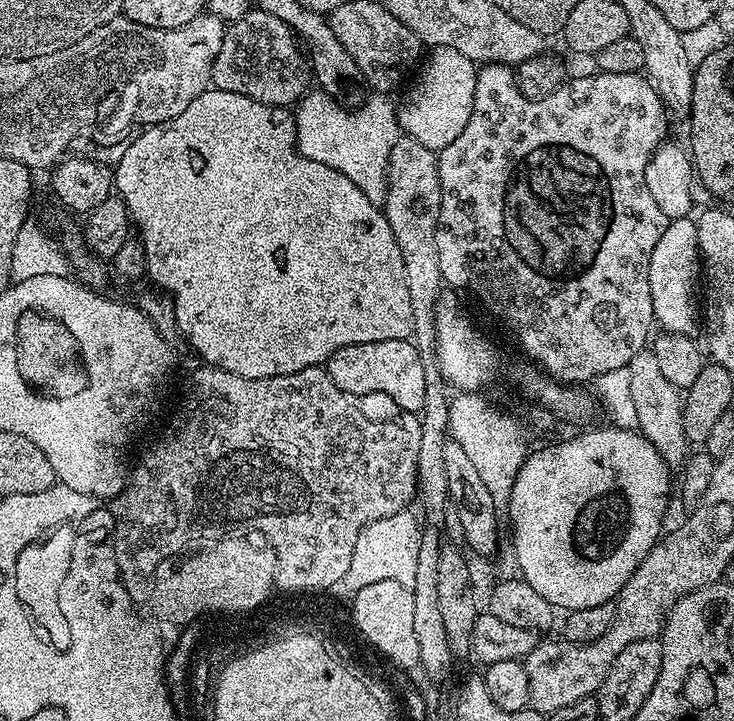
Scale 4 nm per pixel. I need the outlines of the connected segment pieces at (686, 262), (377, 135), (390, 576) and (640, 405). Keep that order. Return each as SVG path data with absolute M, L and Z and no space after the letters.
M669 220L660 244L652 251L652 301L658 317L658 324L664 332L676 332L680 336L692 336L697 331L702 312L692 308L692 276L702 272L700 247L696 220Z
M323 90L315 91L309 91L294 108L296 151L338 170L338 174L346 174L370 202L383 205L388 193L390 150L394 150L394 142L402 135L397 105L392 105L387 95L372 94L356 106L361 108L351 112L340 105L343 103L337 97L329 96Z
M405 510L390 518L376 520L368 524L360 533L354 546L354 558L350 562L350 570L346 584L352 590L362 586L370 586L370 582L397 580L408 584L414 578L414 566L418 566L418 546L420 545L419 527L412 525L411 511Z
M645 350L634 354L634 358L628 364L630 370L630 383L634 406L638 413L636 428L641 436L662 454L662 458L669 466L683 465L690 455L690 445L686 438L686 430L682 426L682 410L684 401L681 389L673 384L662 374L658 358L651 350Z

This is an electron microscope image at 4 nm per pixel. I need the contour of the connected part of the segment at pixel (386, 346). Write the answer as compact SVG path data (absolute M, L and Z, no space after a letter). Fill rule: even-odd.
M411 339L346 346L330 357L326 367L332 381L351 396L363 398L381 392L397 404L397 409L413 414L419 413L424 407L426 398L424 363Z

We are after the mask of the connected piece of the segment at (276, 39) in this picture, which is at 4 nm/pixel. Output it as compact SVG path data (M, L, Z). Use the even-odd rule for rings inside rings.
M250 8L225 29L222 47L212 63L211 85L272 107L295 105L312 82L307 55L299 47L295 32L286 22L268 11Z

